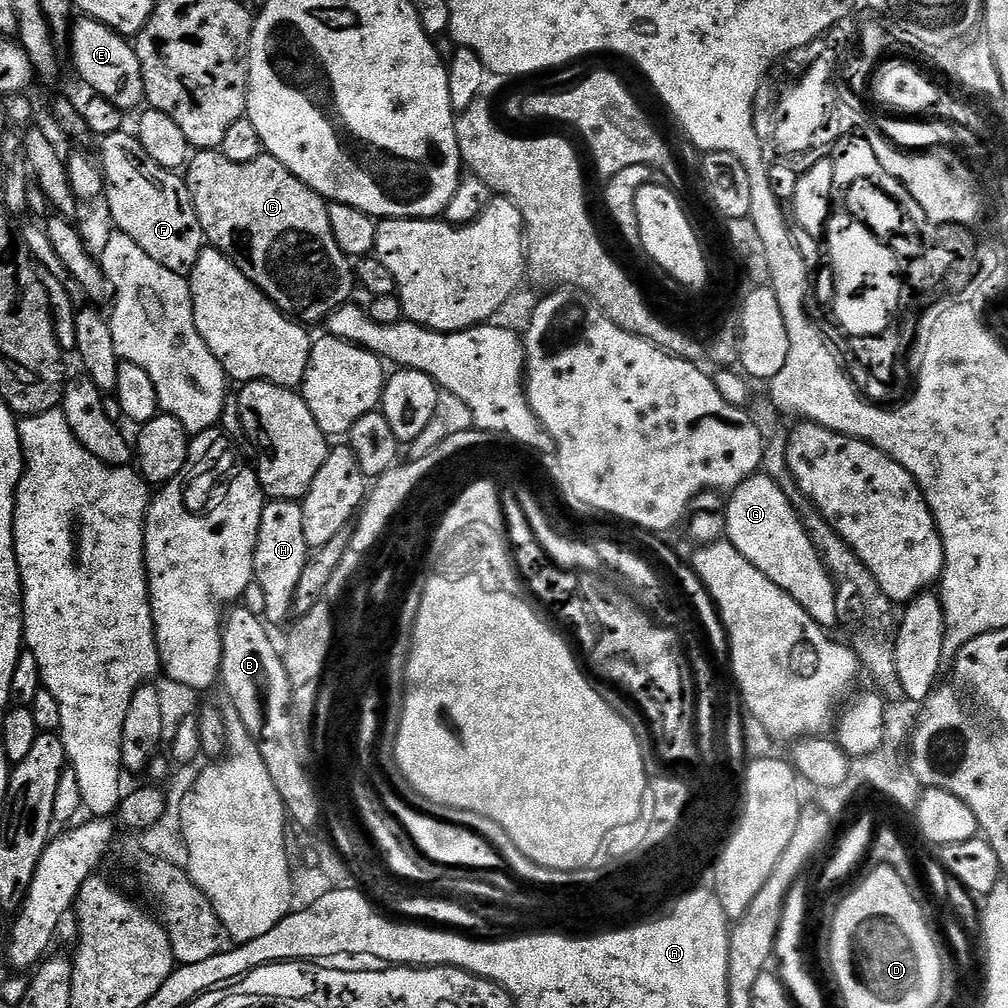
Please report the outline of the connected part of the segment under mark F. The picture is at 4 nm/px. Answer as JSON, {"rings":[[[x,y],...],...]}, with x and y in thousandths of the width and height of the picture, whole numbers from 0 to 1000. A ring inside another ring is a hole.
{"rings":[[[120,129],[104,135],[98,143],[103,194],[108,200],[112,223],[129,232],[129,236],[133,236],[133,240],[153,256],[153,260],[165,264],[165,268],[189,271],[204,239],[188,196],[186,178],[178,170],[157,165],[153,157],[145,153],[138,135],[130,130]]]}

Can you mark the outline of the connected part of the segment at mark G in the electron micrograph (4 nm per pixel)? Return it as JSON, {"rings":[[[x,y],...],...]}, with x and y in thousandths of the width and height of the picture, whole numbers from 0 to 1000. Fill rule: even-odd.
{"rings":[[[757,470],[745,472],[726,485],[720,507],[720,534],[730,543],[732,550],[736,550],[740,558],[752,562],[768,581],[776,581],[776,585],[780,585],[780,589],[784,589],[784,593],[788,593],[788,597],[792,597],[810,619],[825,625],[833,611],[829,604],[830,580],[813,556],[788,501],[772,481]]]}

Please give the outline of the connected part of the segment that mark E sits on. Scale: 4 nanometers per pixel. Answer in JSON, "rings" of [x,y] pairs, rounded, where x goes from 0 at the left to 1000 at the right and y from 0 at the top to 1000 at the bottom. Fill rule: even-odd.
{"rings":[[[79,18],[72,23],[69,29],[69,41],[71,40],[71,60],[75,63],[75,71],[88,83],[94,94],[113,101],[120,111],[130,112],[130,107],[138,108],[144,102],[143,82],[141,81],[141,65],[137,62],[137,54],[134,47],[124,37],[118,36],[112,28],[107,28],[101,22],[90,18]]]}

